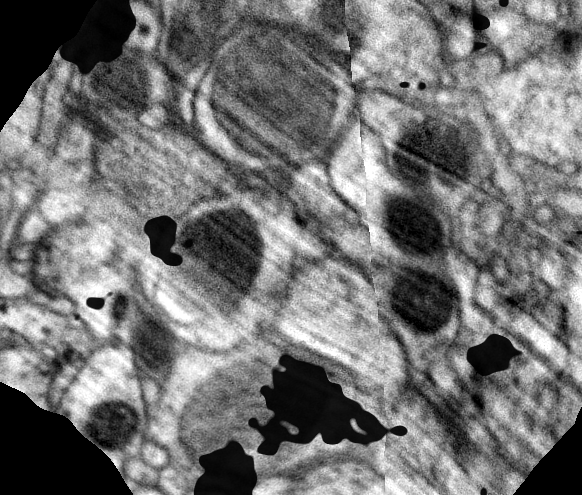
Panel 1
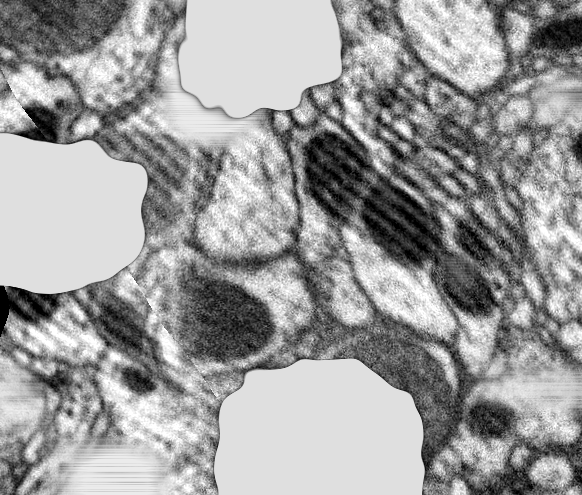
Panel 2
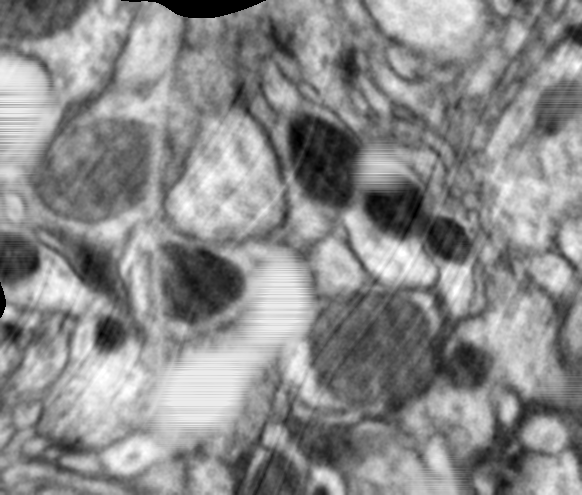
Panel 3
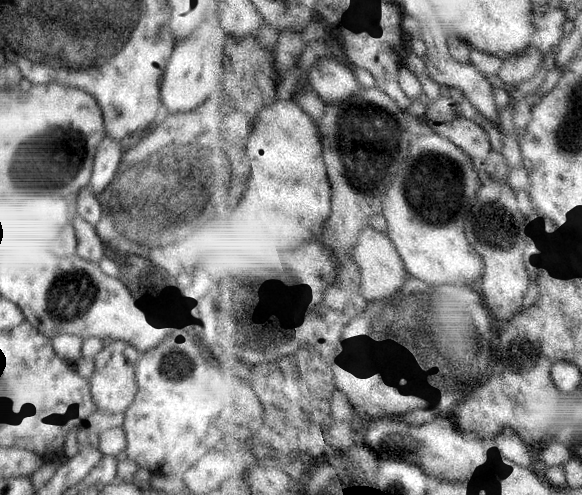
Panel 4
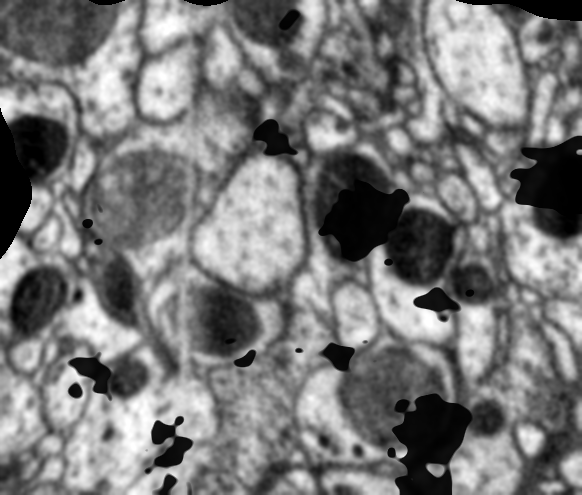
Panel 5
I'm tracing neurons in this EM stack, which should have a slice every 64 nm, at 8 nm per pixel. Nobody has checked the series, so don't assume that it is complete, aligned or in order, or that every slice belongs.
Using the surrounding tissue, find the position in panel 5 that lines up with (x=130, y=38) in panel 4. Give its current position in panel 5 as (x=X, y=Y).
(x=104, y=37)

